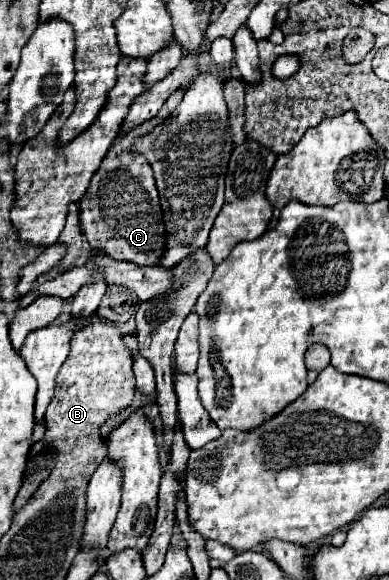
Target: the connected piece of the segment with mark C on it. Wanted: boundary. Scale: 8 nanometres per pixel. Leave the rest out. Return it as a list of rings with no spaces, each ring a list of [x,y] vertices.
[[[177,89],[165,101],[157,117],[153,117],[151,121],[145,121],[143,125],[127,133],[121,141],[113,143],[101,167],[93,175],[85,197],[79,201],[79,223],[87,243],[117,261],[129,261],[137,265],[157,265],[165,251],[163,213],[159,205],[153,169],[149,167],[145,157],[131,157],[131,147],[137,137],[161,125],[181,103],[181,97],[183,97],[183,91]]]

